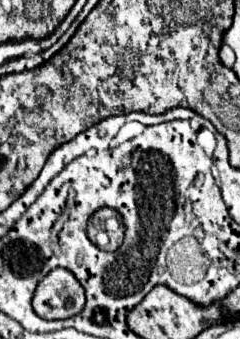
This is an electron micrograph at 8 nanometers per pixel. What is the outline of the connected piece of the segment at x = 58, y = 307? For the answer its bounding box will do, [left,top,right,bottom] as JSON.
[33,270,86,320]

